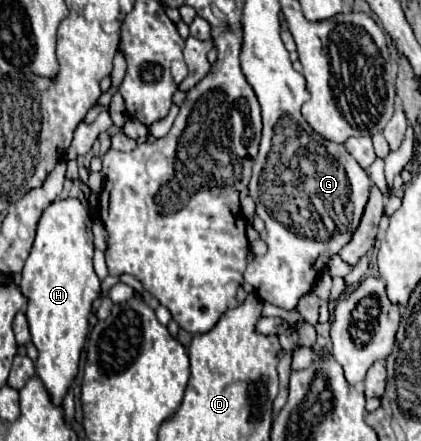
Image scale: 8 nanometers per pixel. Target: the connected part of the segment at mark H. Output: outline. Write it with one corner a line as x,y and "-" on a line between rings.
55,199
41,215
37,237
33,249
25,261
23,275
19,281
19,289
27,299
25,317
31,331
31,341
39,351
35,361
37,377
43,381
51,403
61,405
63,397
73,385
73,379
79,369
81,349
85,345
85,337
89,333
89,313
93,301
99,297
99,277
93,271
93,235
91,235
91,217
79,199

